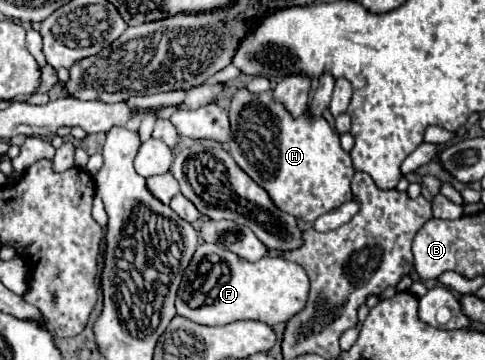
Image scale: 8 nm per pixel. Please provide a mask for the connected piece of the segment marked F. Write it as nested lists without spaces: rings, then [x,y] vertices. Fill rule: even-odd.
[[[202,243],[184,271],[176,295],[176,313],[200,325],[228,325],[252,319],[272,327],[288,321],[288,317],[294,317],[304,309],[308,289],[308,275],[292,261],[266,255],[260,261],[250,263],[228,249]]]

